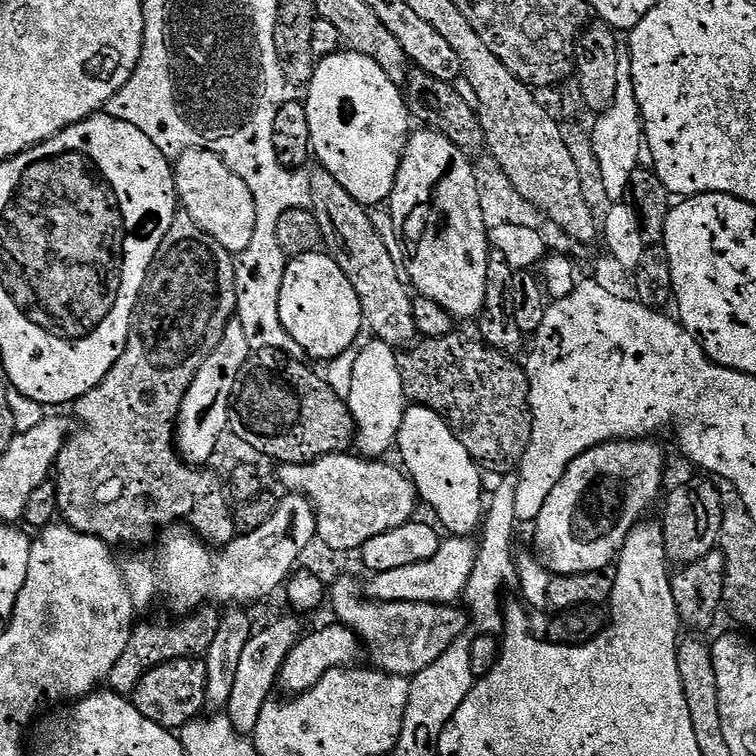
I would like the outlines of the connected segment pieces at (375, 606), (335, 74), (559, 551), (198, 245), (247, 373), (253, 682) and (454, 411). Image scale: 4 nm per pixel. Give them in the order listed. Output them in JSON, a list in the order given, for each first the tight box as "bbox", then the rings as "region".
[{"bbox":[330,576,470,678],"region":[[[344,576],[330,588],[330,604],[337,621],[359,636],[366,649],[366,656],[373,660],[379,671],[390,676],[411,678],[430,662],[438,662],[459,636],[465,635],[470,620],[465,609],[450,604],[427,604],[426,602],[382,602],[375,598],[364,600],[362,584]]]},{"bbox":[306,50,410,206],"region":[[[341,50],[325,56],[316,64],[316,73],[306,85],[306,103],[310,118],[312,151],[319,167],[326,169],[357,202],[365,206],[380,204],[391,197],[400,159],[410,135],[410,113],[401,85],[386,78],[386,70],[370,58],[351,50]]]},{"bbox":[534,438,664,576],"region":[[[652,438],[611,440],[609,444],[599,444],[586,450],[586,454],[570,462],[566,474],[562,474],[562,482],[554,486],[550,498],[546,498],[546,506],[542,506],[542,514],[538,514],[534,521],[535,555],[553,576],[602,572],[619,557],[620,547],[632,533],[632,527],[641,523],[651,513],[648,511],[655,506],[656,499],[657,504],[661,499],[660,487],[664,484],[664,452],[656,442]]]},{"bbox":[54,211,238,546],"region":[[[177,211],[174,222],[170,222],[170,230],[166,230],[166,238],[162,238],[162,246],[158,246],[158,254],[154,254],[154,262],[150,262],[146,282],[142,286],[140,297],[136,303],[136,311],[132,313],[132,325],[126,342],[126,350],[122,350],[118,362],[114,362],[114,366],[106,374],[106,378],[102,378],[102,382],[98,382],[98,386],[94,386],[94,390],[90,390],[80,400],[75,401],[76,416],[84,425],[77,432],[75,429],[69,435],[68,441],[64,443],[58,454],[54,469],[54,483],[58,490],[58,506],[60,507],[58,516],[63,523],[76,532],[98,538],[110,546],[117,546],[116,544],[144,546],[147,545],[144,544],[147,540],[155,541],[161,530],[167,530],[179,524],[187,526],[209,546],[223,546],[236,539],[238,533],[232,517],[234,508],[226,495],[226,488],[221,477],[219,480],[214,473],[207,472],[209,470],[207,467],[189,464],[181,457],[176,446],[176,425],[180,418],[180,407],[186,398],[186,390],[190,390],[202,362],[206,362],[206,358],[210,358],[210,354],[214,354],[218,342],[222,342],[222,334],[226,334],[226,326],[234,319],[235,314],[236,261],[233,253],[228,252],[226,246],[222,246],[222,242],[218,242],[210,234],[206,234],[206,230],[202,230],[202,226],[198,226],[198,222],[194,222],[194,218],[190,218],[187,212]]]},{"bbox":[228,348,356,464],"region":[[[273,348],[253,351],[242,366],[232,392],[232,407],[228,409],[228,427],[248,448],[282,464],[312,464],[324,456],[339,456],[353,447],[356,423],[348,409],[348,401],[304,365],[303,359],[287,356]]]},{"bbox":[226,614,302,733],"region":[[[296,614],[291,615],[284,616],[281,620],[266,625],[265,628],[257,627],[253,631],[250,642],[246,642],[246,646],[242,650],[242,659],[238,665],[236,681],[226,709],[226,714],[236,732],[255,733],[262,710],[273,699],[272,691],[277,691],[282,666],[286,662],[290,650],[294,650],[294,646],[302,638],[301,617]]]},{"bbox":[396,334,532,473],"region":[[[453,334],[437,340],[421,339],[407,350],[401,351],[396,361],[402,374],[404,395],[412,404],[432,408],[441,418],[447,420],[458,442],[466,446],[466,450],[485,473],[515,473],[520,467],[520,460],[526,454],[526,446],[530,446],[532,433],[528,373],[521,365],[519,368],[512,361],[515,359],[511,355],[499,352],[497,348],[491,348],[483,340],[472,336]]]}]

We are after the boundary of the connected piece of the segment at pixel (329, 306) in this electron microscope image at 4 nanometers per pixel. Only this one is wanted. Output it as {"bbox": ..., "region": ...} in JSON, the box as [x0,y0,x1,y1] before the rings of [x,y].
{"bbox":[278,250,365,360],"region":[[[324,250],[293,256],[283,265],[278,314],[282,314],[282,326],[286,326],[286,334],[290,334],[290,338],[302,346],[304,356],[313,356],[316,360],[338,359],[359,338],[360,328],[362,332],[365,327],[362,306],[358,302],[358,294],[354,294],[354,286],[350,286],[350,278],[346,278],[342,266],[338,266],[334,257]]]}

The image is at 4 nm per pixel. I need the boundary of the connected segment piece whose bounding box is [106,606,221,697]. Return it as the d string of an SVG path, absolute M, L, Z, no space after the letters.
M204 606L183 618L173 619L175 620L173 624L137 623L132 629L130 642L126 642L126 650L122 650L122 658L118 658L114 670L110 670L106 681L107 687L120 696L131 697L132 691L138 686L138 682L142 682L144 675L150 670L154 670L154 666L162 666L162 662L203 658L210 650L210 645L214 642L214 637L218 634L220 618L221 613L215 607Z

